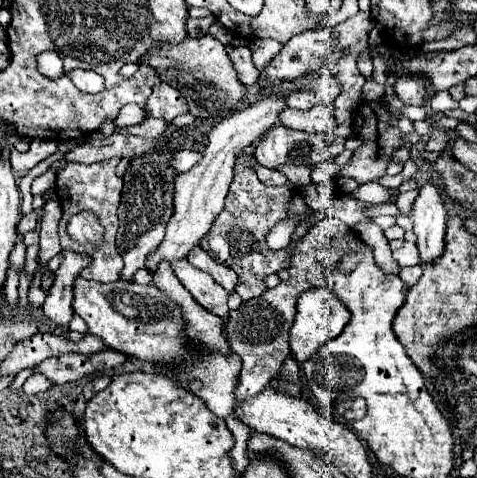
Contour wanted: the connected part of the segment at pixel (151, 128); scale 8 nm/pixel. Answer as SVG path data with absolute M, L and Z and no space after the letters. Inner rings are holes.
M148 117L141 124L125 127L116 131L120 134L137 135L145 139L156 140L165 131L168 123L161 118Z

